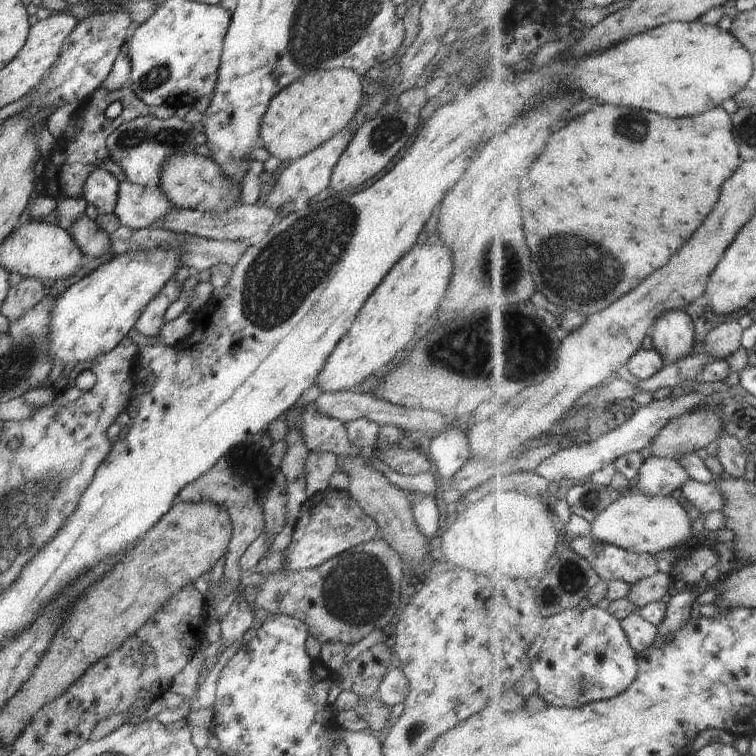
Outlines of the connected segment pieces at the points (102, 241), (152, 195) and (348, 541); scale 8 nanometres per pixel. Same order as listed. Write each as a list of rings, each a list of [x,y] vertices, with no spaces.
[[[84,214],[70,226],[71,238],[84,255],[98,258],[111,252],[110,238]]]
[[[127,180],[120,184],[114,214],[121,225],[135,230],[149,228],[172,210],[172,202],[160,186],[142,188]]]
[[[327,489],[307,498],[302,504],[294,535],[284,550],[286,563],[282,569],[293,572],[314,569],[356,546],[378,537],[376,522],[367,516],[347,490]]]

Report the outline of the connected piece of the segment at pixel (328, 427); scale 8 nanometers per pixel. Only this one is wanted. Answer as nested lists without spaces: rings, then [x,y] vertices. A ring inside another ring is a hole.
[[[314,402],[305,407],[300,426],[304,434],[305,446],[312,453],[333,453],[336,456],[361,456],[360,449],[347,440],[345,426],[338,420],[320,415],[314,408]]]

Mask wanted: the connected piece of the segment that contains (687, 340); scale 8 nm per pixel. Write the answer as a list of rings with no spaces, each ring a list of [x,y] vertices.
[[[671,309],[657,322],[652,338],[657,350],[666,359],[676,362],[692,354],[696,328],[686,310]]]

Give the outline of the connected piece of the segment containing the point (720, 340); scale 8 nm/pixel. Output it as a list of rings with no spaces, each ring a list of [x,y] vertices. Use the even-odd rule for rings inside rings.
[[[738,320],[722,323],[708,333],[703,351],[716,360],[727,360],[743,347],[744,332]]]

